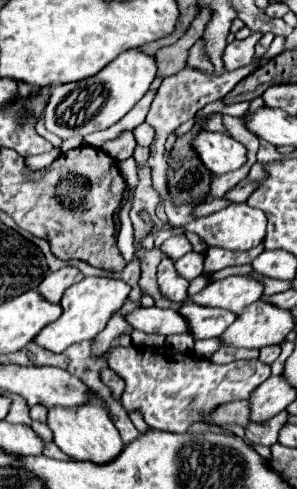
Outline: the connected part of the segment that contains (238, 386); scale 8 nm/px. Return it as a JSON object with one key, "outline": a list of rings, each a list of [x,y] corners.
{"outline":[[[115,346],[109,354],[109,368],[115,370],[125,380],[125,392],[123,392],[123,406],[127,412],[141,410],[145,422],[149,428],[165,430],[165,432],[177,432],[183,434],[193,422],[207,422],[205,414],[213,410],[219,404],[231,402],[231,400],[243,400],[249,398],[251,392],[261,386],[271,376],[271,366],[261,360],[235,360],[229,364],[213,364],[211,360],[189,356],[175,352],[169,346],[163,348],[143,348],[143,346]]]}

